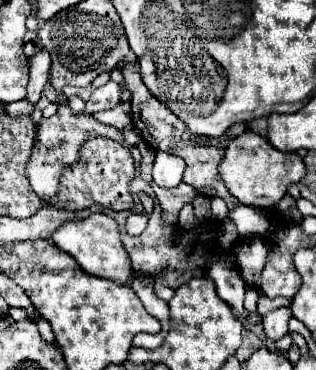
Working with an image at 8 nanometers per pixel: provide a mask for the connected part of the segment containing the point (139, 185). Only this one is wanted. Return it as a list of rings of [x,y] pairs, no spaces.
[[[136,153],[135,154],[135,178],[133,180],[133,185],[131,188],[131,193],[139,193],[139,192],[145,192],[147,193],[153,200],[155,201],[155,204],[157,205],[157,199],[155,198],[155,194],[149,185],[149,183],[143,181],[140,177],[140,160],[141,156],[140,154]]]

